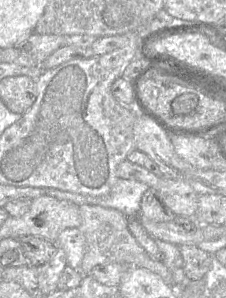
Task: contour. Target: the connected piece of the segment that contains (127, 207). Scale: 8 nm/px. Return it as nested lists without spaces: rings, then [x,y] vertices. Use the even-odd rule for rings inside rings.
[[[118,179],[108,196],[94,197],[59,189],[46,189],[46,195],[59,200],[67,200],[78,206],[100,205],[119,210],[127,217],[138,217],[141,199],[149,189],[148,185],[135,180]]]

